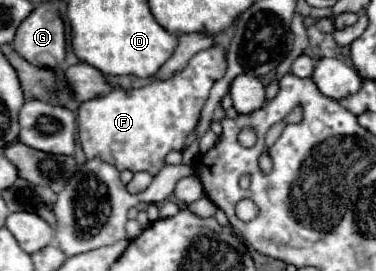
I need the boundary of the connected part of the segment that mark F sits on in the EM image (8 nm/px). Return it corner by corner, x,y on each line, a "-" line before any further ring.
213,45
193,55
189,63
167,81
151,81
149,85
131,91
113,89
109,95
81,103
77,123
79,141
87,159
101,157
119,171
129,169
133,173
147,171
157,175
165,167
165,155
185,147
185,139
195,129
213,83
219,81
225,71
225,49
223,45

